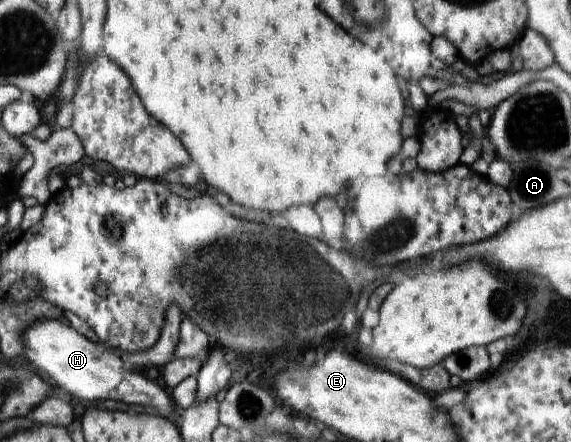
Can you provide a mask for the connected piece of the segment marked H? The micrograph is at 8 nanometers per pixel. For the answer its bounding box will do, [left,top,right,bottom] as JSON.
[23,319,174,415]

